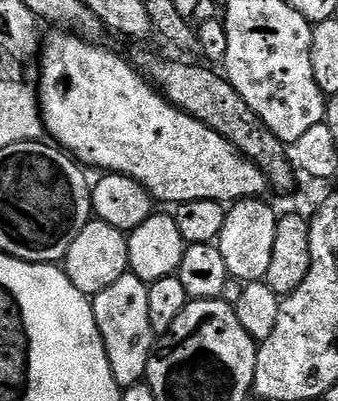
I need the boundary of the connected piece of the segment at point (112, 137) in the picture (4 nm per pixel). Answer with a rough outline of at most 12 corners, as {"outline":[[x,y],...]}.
{"outline":[[58,31],[47,134],[155,202],[268,186],[129,60]]}

